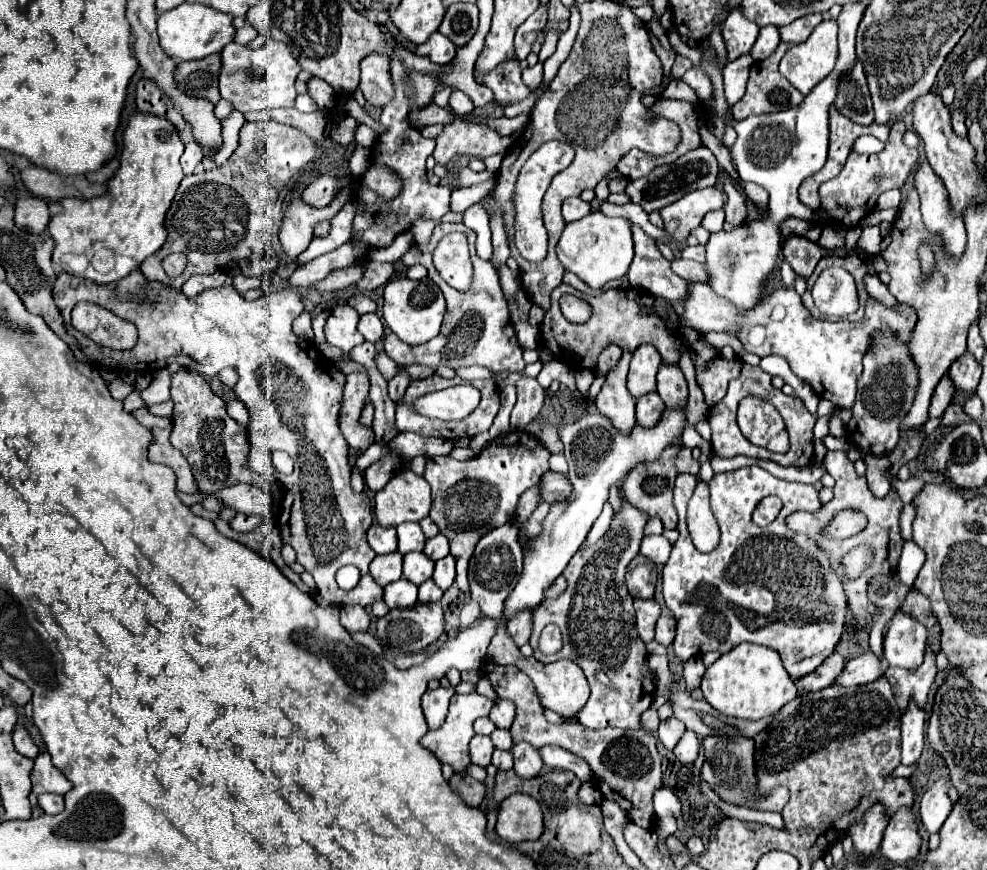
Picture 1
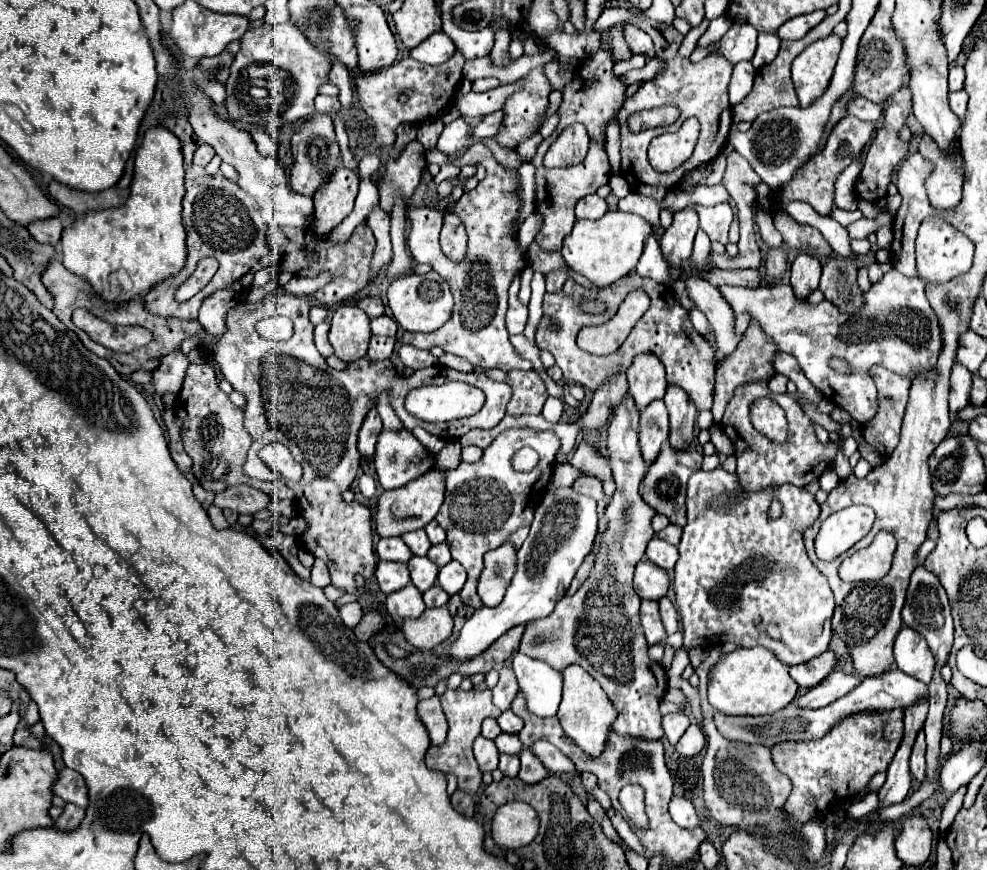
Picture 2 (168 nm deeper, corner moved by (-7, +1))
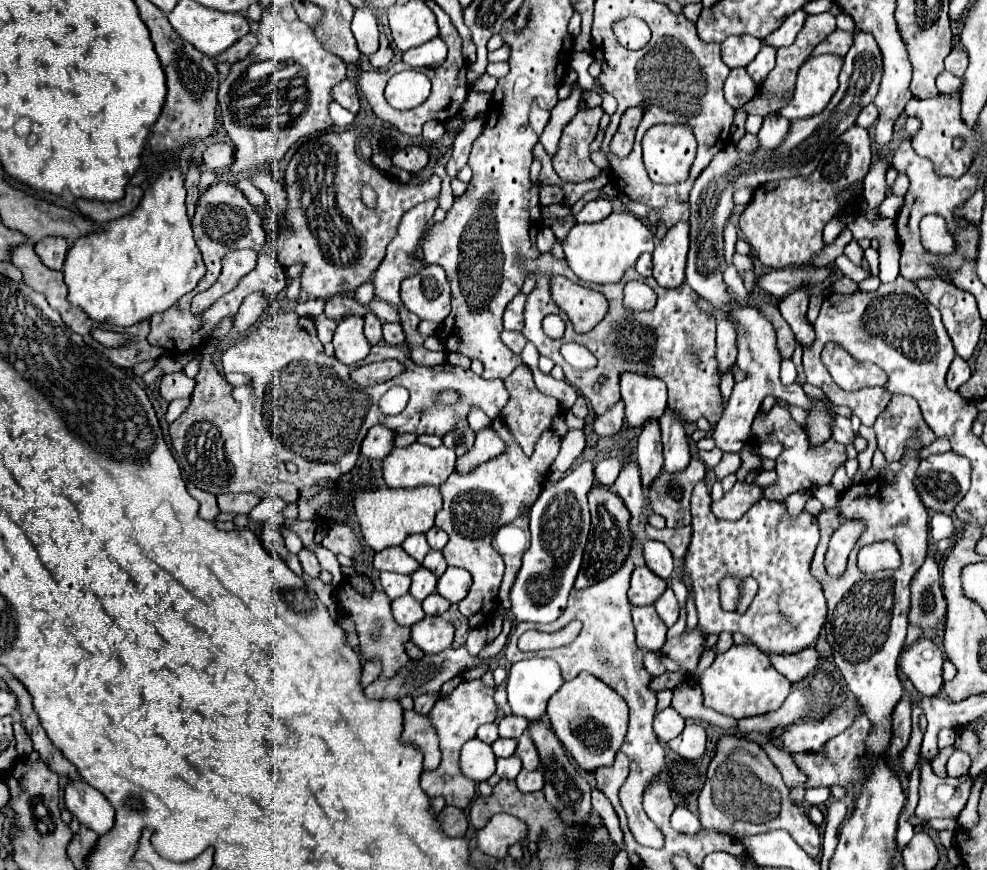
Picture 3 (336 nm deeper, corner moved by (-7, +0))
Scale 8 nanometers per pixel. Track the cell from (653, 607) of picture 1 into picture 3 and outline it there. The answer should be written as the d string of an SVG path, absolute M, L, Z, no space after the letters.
M654 605L634 607L632 619L634 619L634 627L636 627L638 647L648 649L648 651L660 651L666 641L668 627L664 627L664 621L658 617Z

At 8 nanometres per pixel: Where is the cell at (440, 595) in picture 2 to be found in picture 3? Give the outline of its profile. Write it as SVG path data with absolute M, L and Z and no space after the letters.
M432 593L430 597L426 597L422 601L422 609L426 615L442 615L448 611L448 607L450 607L450 603L444 597L440 597L438 593Z

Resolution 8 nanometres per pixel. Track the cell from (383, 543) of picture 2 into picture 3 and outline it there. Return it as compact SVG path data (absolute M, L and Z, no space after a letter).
M388 547L374 555L374 567L378 571L394 571L402 575L412 575L420 563L412 559L402 547Z

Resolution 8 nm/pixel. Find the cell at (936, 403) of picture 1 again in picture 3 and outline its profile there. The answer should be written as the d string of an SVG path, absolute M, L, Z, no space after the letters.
M958 355L954 357L950 369L948 369L948 375L946 375L946 385L952 389L952 391L958 391L958 387L962 383L966 383L970 379L970 367L964 359L960 359Z

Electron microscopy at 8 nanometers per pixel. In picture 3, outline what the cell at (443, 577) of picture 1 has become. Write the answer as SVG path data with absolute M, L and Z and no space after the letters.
M448 567L446 573L438 579L436 591L450 603L460 603L466 597L470 585L472 585L472 575L468 575L468 571L460 567Z

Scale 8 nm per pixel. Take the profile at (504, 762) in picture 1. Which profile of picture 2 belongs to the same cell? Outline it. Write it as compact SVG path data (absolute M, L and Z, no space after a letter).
M500 754L500 766L498 766L506 776L514 778L518 776L520 770L520 758L518 756L510 756L510 754Z

